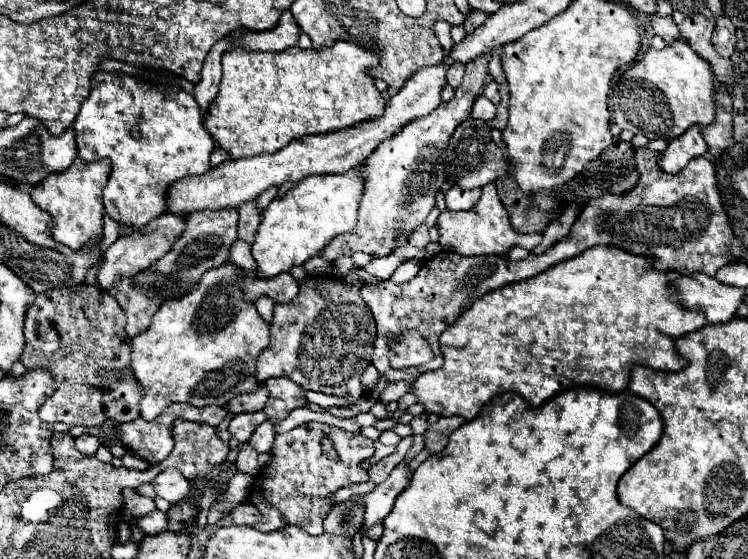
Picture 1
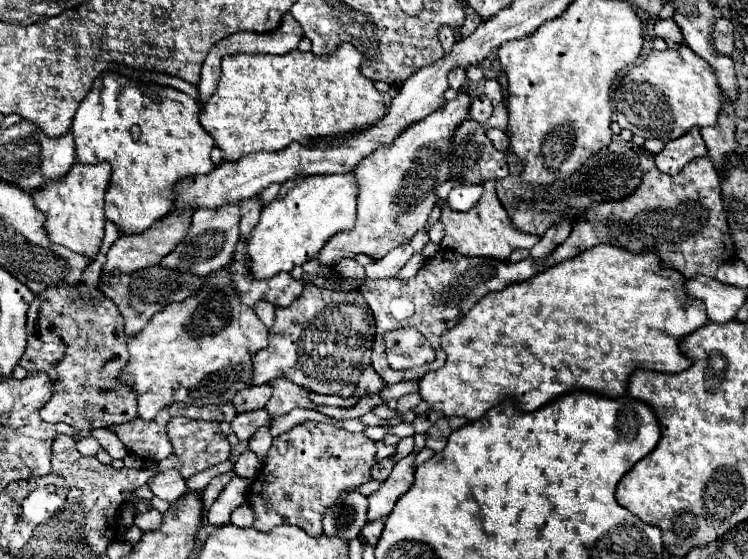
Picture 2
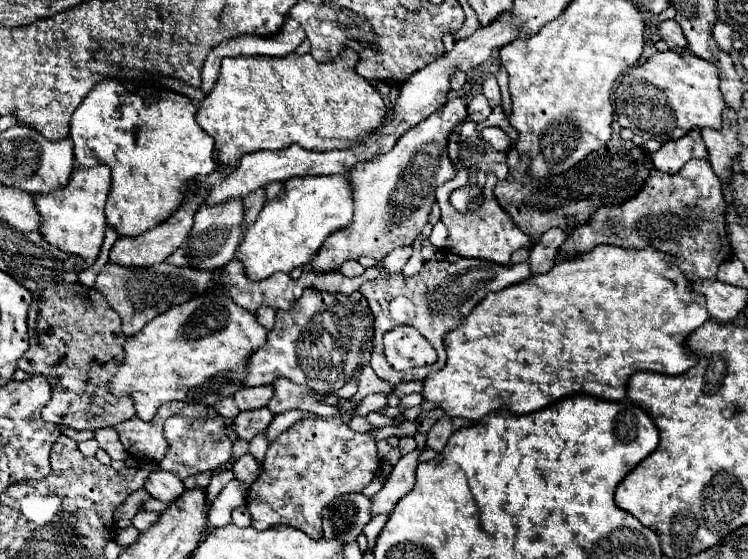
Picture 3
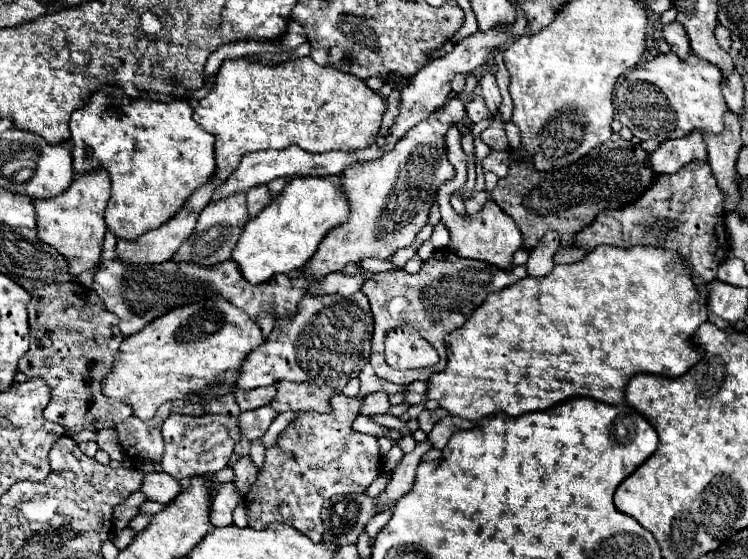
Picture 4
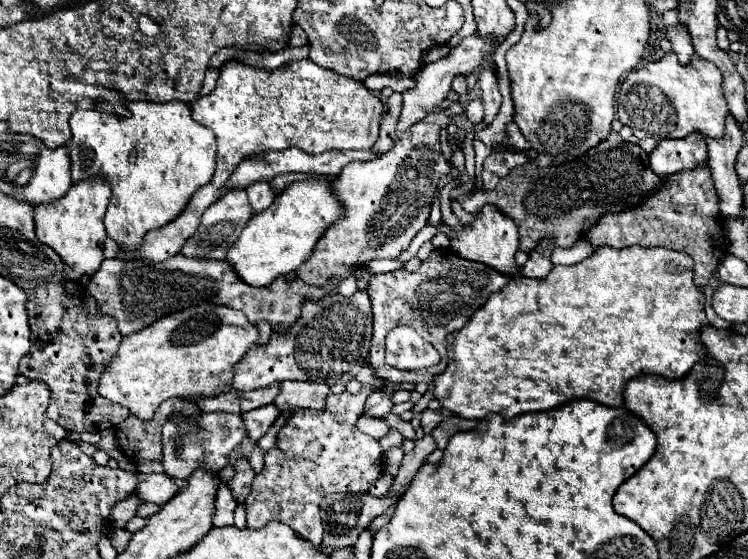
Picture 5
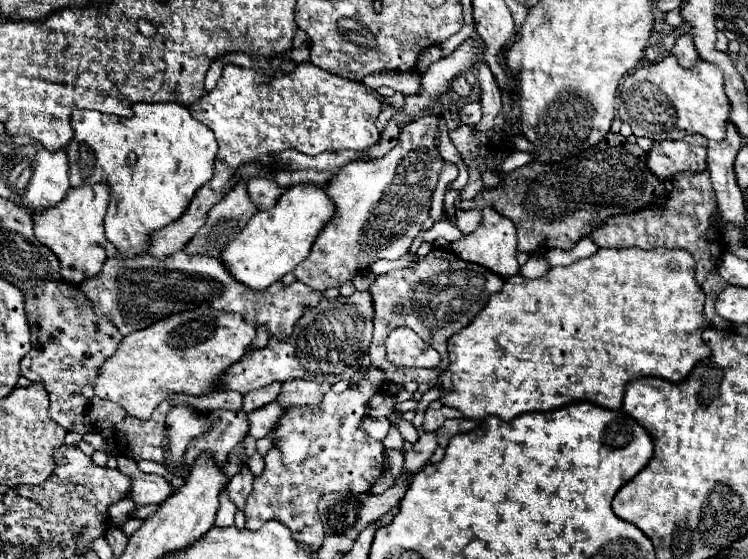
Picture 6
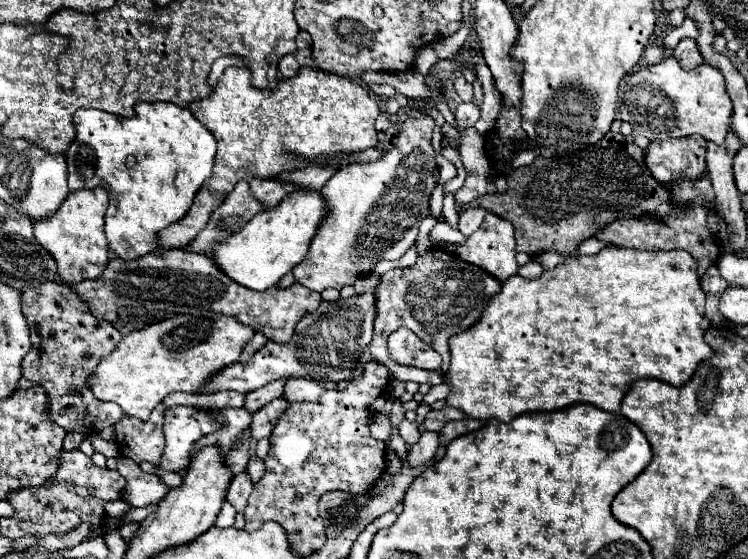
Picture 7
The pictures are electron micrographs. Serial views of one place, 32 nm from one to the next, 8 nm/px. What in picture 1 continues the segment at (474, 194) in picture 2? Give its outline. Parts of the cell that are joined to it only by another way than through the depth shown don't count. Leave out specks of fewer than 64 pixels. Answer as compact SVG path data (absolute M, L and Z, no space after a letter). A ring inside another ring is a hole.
M452 186L446 192L446 208L450 212L458 212L458 210L468 210L476 204L476 200L480 198L480 188L474 190L462 190L458 186Z

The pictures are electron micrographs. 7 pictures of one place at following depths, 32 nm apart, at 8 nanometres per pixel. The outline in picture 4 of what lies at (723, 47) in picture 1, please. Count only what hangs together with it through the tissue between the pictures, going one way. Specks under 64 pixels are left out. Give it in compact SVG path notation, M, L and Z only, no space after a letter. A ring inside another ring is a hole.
M718 24L716 30L714 30L714 34L716 34L716 40L718 40L720 48L722 48L722 50L730 50L730 44L732 44L732 40L730 40L730 30L728 30L726 26Z

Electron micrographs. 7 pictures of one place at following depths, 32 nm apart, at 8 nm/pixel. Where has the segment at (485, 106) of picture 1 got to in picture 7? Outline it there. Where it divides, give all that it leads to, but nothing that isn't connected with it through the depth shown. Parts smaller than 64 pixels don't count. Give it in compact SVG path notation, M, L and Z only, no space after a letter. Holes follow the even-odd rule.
M460 102L456 108L456 128L462 130L466 126L474 126L480 118L480 108L472 102Z

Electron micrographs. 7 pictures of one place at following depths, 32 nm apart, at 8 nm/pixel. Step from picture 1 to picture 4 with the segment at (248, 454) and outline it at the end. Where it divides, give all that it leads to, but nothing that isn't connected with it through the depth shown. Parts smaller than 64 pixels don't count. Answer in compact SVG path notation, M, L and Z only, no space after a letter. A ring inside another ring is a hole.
M240 456L238 462L232 464L232 470L234 470L234 474L236 474L234 482L236 482L238 490L240 490L242 496L244 496L244 494L250 490L252 482L256 480L256 476L258 476L258 468L254 466L254 462L252 462L250 456Z

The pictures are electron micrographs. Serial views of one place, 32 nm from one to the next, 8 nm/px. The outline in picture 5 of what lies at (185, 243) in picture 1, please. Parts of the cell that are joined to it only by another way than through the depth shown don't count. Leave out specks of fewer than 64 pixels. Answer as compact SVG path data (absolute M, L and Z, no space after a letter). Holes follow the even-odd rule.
M246 190L228 192L218 202L214 202L206 208L206 212L202 216L202 222L200 222L200 228L194 232L194 236L190 236L186 240L180 254L188 256L188 258L198 258L198 260L222 260L222 258L226 260L228 248L236 242L238 234L242 232L242 228L246 226L246 222L250 218L252 218L252 210L248 206Z

